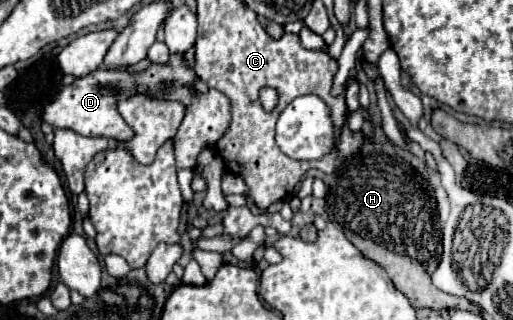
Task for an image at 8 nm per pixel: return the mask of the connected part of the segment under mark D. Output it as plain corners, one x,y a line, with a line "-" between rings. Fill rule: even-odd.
171,54
167,64
151,64
149,68
145,68
143,72
127,72
127,70
95,70
83,78
77,78
73,84
65,86
45,108
43,108
43,120
49,122
53,128
69,128
81,136
105,136
105,138
113,138
117,142
127,142
129,138
133,138
133,128
129,128
125,124
125,120
121,118
119,110
117,110
117,102
139,94
147,94
149,98
161,98
161,100
177,100
185,106
185,118
177,130
177,168
195,168
197,166
197,156
205,150
215,146
221,136
227,132
229,122
231,122
231,104
229,98
219,92
219,90
209,90
209,92
199,92
195,88
195,80
197,74
195,70
185,64
185,54

